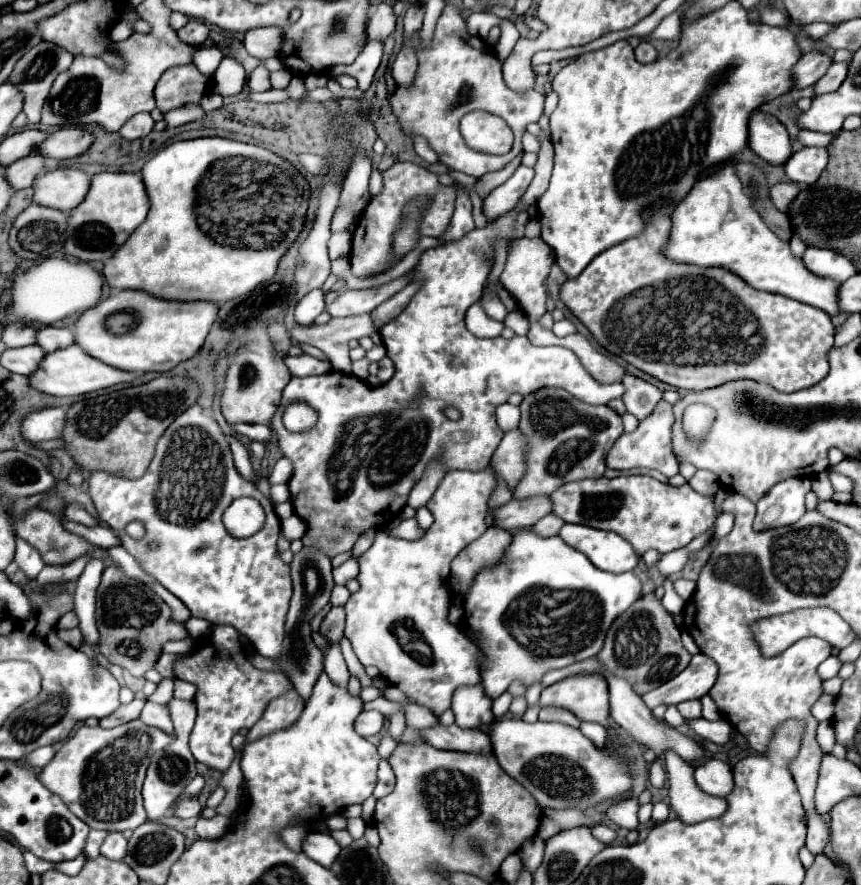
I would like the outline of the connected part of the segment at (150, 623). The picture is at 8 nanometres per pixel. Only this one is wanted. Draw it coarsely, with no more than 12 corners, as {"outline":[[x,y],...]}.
{"outline":[[115,565],[99,585],[99,653],[137,677],[185,625]]}

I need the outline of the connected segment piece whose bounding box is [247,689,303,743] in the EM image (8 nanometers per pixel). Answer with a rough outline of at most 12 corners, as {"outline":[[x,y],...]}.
{"outline":[[295,689],[269,703],[247,743],[295,725],[303,705]]}

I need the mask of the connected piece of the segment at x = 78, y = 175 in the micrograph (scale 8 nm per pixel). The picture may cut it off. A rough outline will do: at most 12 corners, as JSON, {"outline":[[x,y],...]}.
{"outline":[[55,169],[37,177],[35,203],[71,211],[83,203],[91,175]]}

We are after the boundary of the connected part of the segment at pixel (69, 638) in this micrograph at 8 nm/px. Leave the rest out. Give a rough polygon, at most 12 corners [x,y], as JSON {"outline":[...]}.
{"outline":[[79,629],[59,631],[65,643],[79,647],[83,643]]}

